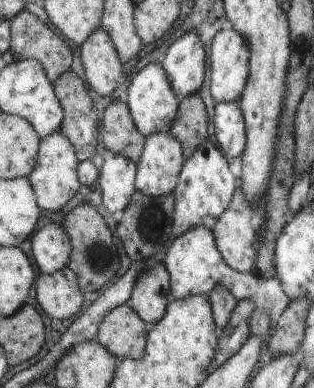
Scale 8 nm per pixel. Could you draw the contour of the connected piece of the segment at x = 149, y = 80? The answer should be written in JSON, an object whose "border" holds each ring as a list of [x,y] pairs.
{"border":[[[160,62],[147,64],[143,70],[134,75],[129,88],[127,88],[124,102],[135,127],[145,138],[155,132],[169,132],[180,104]]]}

